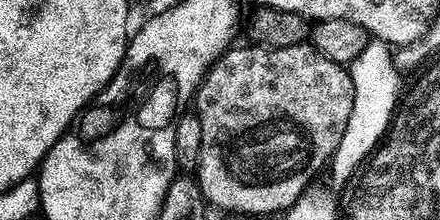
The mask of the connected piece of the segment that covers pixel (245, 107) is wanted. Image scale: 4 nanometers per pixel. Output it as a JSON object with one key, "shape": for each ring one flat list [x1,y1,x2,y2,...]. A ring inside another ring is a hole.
{"shape":[[308,41,290,45,289,48,238,46,224,52,212,66,216,71,216,131,220,131,220,139,232,139,232,135,240,135,240,131,244,131,244,119,248,119,248,123,256,123,256,119,264,119,264,115,276,115,276,105,284,105,284,109,296,107,298,121,302,121,304,127,312,131,313,163,327,164,341,146,344,128,350,121,351,109,354,107,353,72,348,72,343,62,324,56]]}

